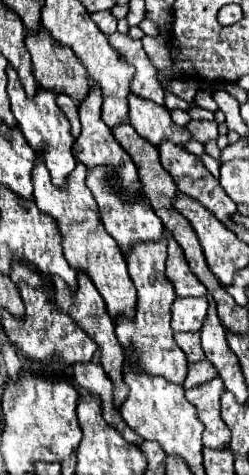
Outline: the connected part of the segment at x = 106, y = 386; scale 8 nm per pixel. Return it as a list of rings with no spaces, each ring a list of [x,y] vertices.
[[[99,350],[93,356],[93,362],[89,364],[75,364],[73,366],[73,378],[75,382],[85,388],[87,392],[93,392],[101,398],[101,406],[103,406],[103,418],[113,426],[113,428],[123,428],[121,436],[131,442],[137,444],[139,436],[125,424],[125,420],[121,418],[119,410],[113,408],[113,382],[109,380],[109,376],[105,376],[105,370],[99,364]]]

